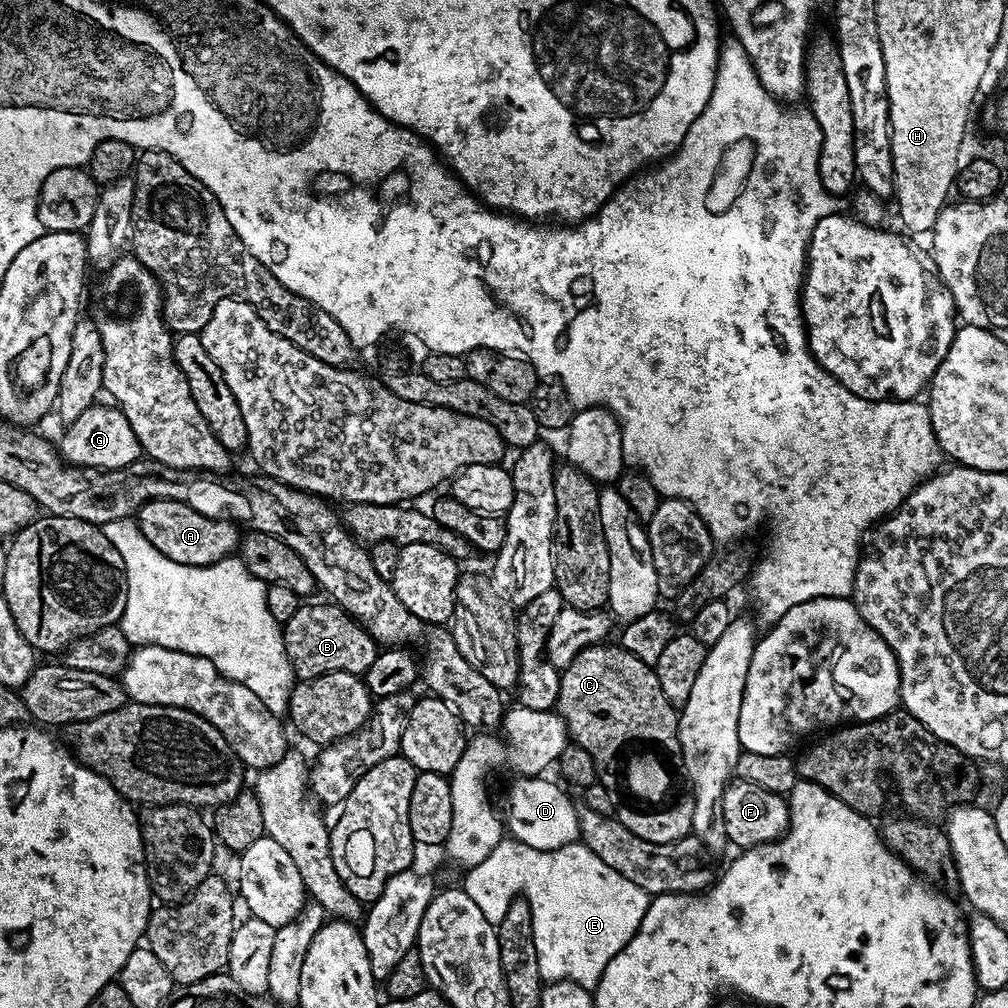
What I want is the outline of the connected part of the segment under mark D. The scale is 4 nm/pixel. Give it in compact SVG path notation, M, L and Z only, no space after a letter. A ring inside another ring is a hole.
M520 778L512 788L512 797L508 800L508 820L506 816L506 828L511 839L522 842L534 850L549 852L558 850L567 844L575 844L580 840L580 813L577 805L572 805L572 800L556 784L544 780L548 778Z

